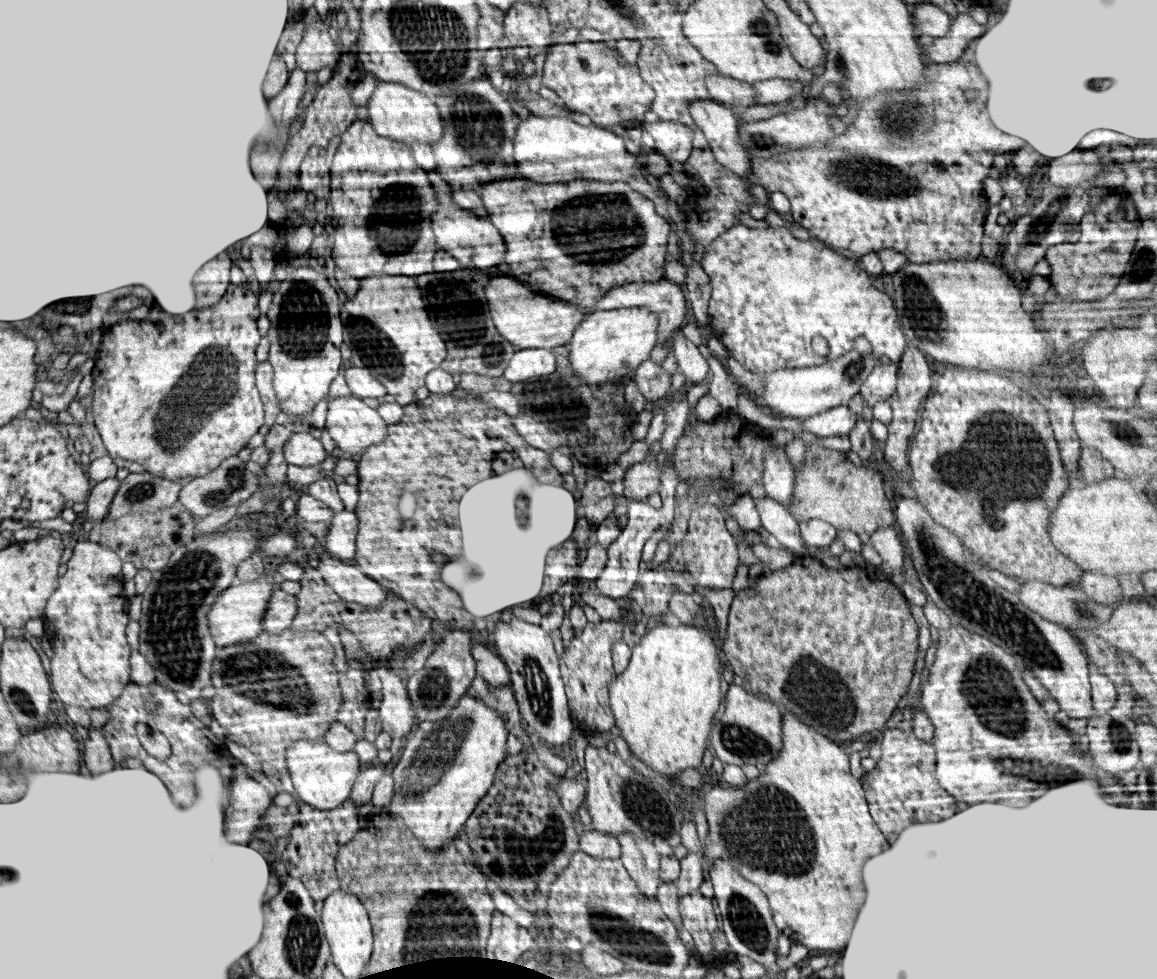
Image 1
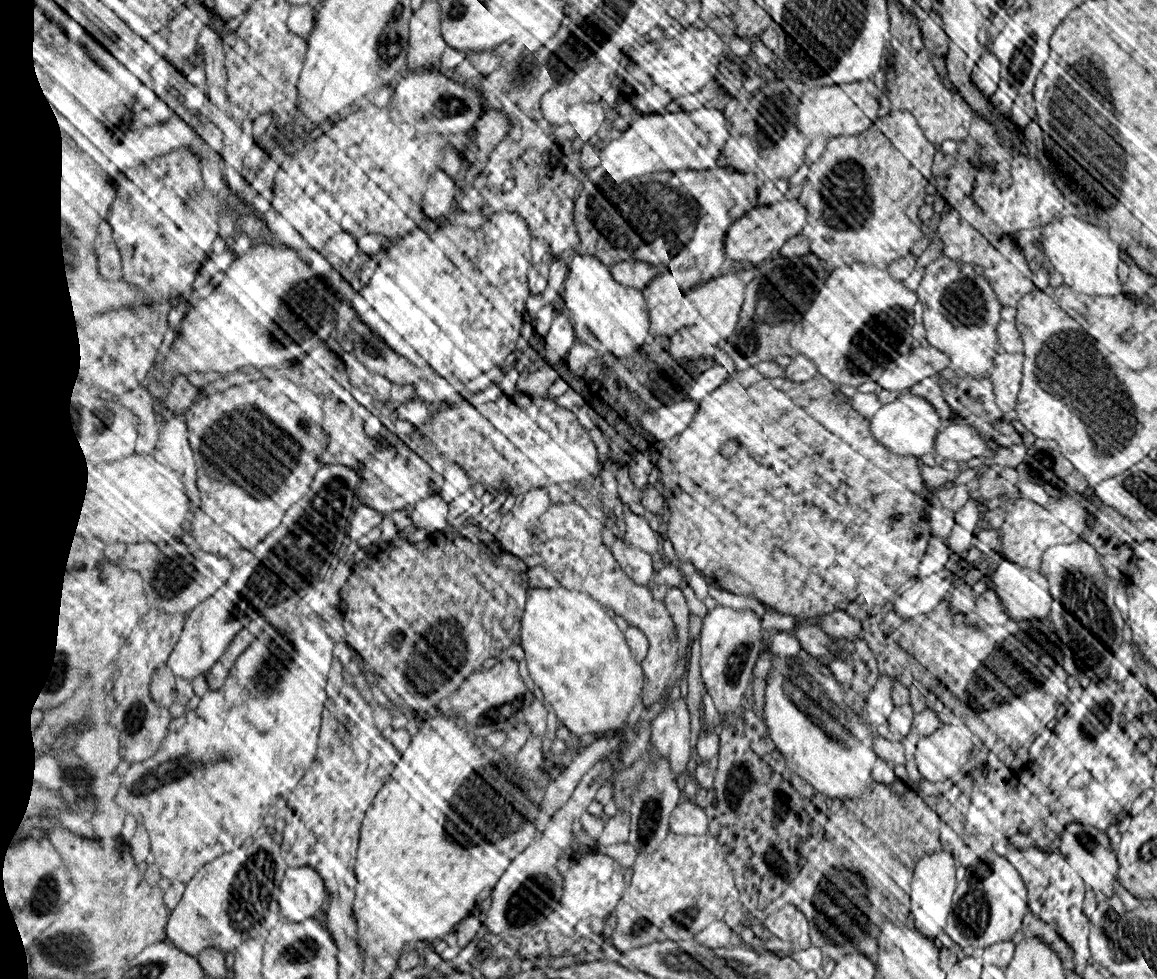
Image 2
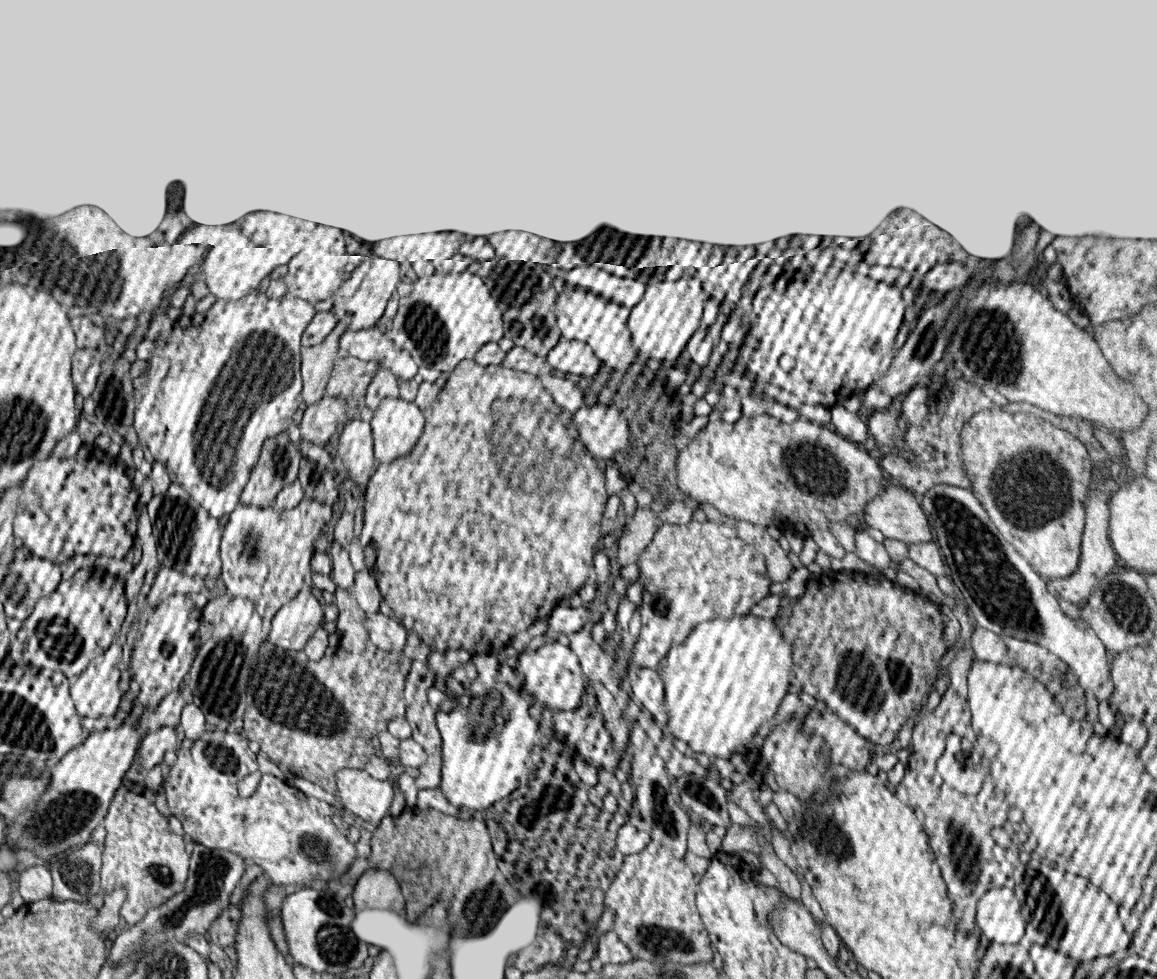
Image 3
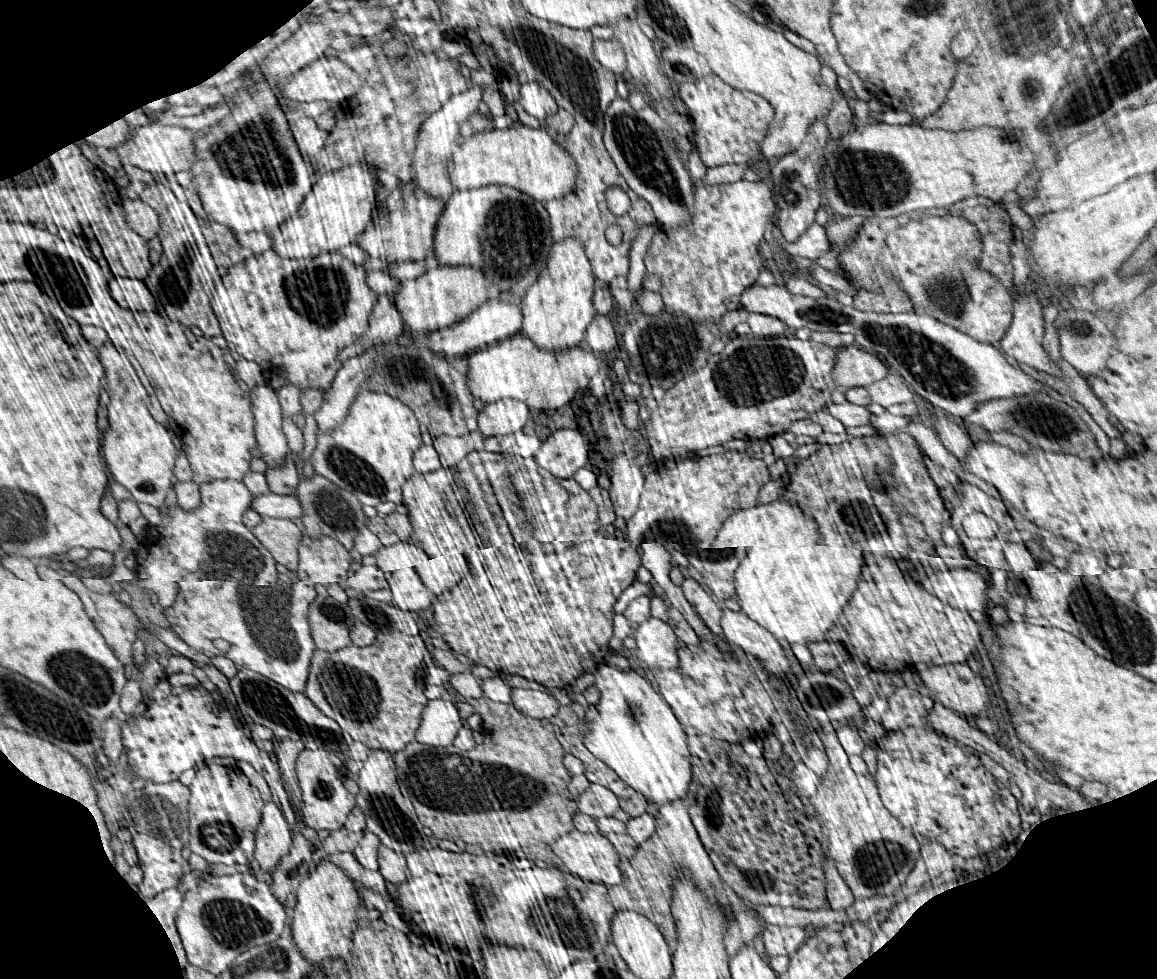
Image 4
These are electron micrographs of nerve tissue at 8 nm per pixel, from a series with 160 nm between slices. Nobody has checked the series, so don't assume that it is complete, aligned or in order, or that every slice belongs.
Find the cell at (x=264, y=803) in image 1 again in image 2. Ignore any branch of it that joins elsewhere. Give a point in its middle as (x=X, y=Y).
(x=1087, y=855)

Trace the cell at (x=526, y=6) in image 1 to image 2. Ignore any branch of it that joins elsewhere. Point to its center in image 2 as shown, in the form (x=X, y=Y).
(x=717, y=1)

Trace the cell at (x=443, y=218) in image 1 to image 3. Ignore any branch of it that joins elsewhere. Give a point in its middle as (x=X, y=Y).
(x=518, y=244)

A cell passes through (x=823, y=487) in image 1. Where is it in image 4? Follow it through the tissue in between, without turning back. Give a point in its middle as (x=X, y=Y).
(x=854, y=368)

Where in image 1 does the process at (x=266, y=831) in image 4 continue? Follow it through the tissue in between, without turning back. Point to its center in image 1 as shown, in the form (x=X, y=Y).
(x=25, y=681)

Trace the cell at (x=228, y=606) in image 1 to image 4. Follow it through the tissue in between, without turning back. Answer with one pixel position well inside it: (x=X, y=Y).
(x=442, y=721)

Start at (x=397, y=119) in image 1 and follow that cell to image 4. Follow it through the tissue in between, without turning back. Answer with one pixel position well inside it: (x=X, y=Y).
(x=335, y=214)

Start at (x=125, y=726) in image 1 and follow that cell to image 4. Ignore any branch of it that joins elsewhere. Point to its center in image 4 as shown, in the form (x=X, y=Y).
(x=535, y=910)

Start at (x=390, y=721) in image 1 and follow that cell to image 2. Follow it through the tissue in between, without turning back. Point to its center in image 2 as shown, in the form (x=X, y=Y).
(x=878, y=706)

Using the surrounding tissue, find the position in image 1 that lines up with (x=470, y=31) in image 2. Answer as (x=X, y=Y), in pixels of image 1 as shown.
(x=775, y=71)

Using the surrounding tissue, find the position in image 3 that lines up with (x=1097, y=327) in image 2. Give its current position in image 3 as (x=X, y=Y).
(x=218, y=327)

